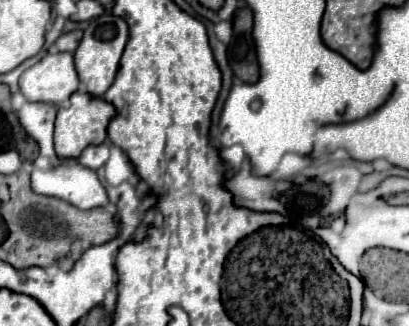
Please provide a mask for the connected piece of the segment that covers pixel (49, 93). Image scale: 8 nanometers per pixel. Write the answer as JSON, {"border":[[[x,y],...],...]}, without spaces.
{"border":[[[71,52],[45,54],[19,78],[19,88],[31,102],[59,104],[79,88],[79,76]]]}

